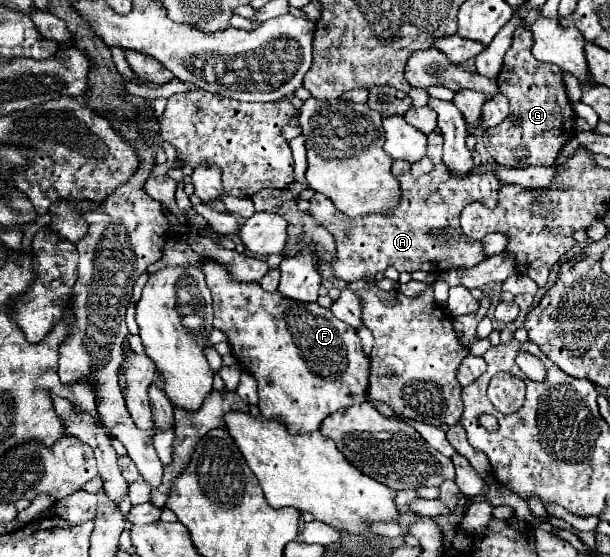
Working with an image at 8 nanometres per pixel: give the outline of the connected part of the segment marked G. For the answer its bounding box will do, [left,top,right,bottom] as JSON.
[482,26,574,168]

